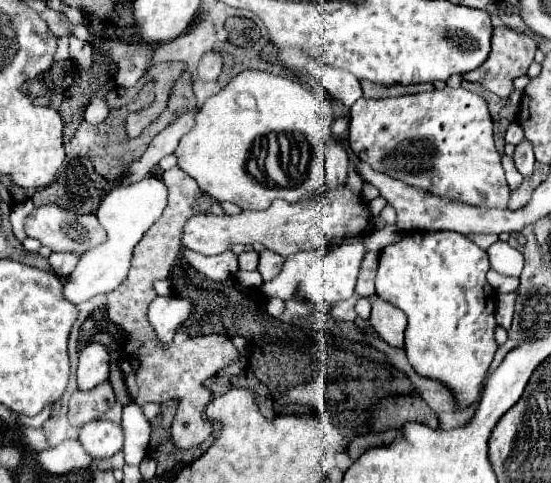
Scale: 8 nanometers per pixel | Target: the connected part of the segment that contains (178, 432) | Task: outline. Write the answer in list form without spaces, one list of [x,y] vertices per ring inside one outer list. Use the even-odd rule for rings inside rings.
[[[178,165],[174,169],[164,171],[162,181],[170,189],[168,205],[162,217],[146,231],[146,235],[134,247],[128,279],[116,291],[108,293],[108,317],[114,323],[118,323],[128,333],[130,339],[130,343],[122,349],[120,363],[122,363],[122,371],[126,373],[126,385],[132,401],[142,405],[148,401],[160,403],[168,399],[178,399],[180,405],[172,423],[172,439],[176,447],[190,449],[200,445],[212,433],[212,423],[204,417],[204,409],[210,403],[212,395],[202,383],[208,377],[212,377],[216,371],[220,371],[224,365],[238,359],[240,355],[230,343],[230,339],[222,335],[190,337],[186,333],[176,333],[174,341],[168,347],[160,345],[154,339],[154,331],[146,319],[148,305],[156,297],[152,283],[158,279],[166,279],[174,261],[178,259],[178,253],[182,251],[180,245],[182,225],[192,217],[192,203],[196,193],[200,191],[196,181],[190,175],[186,175]]]

